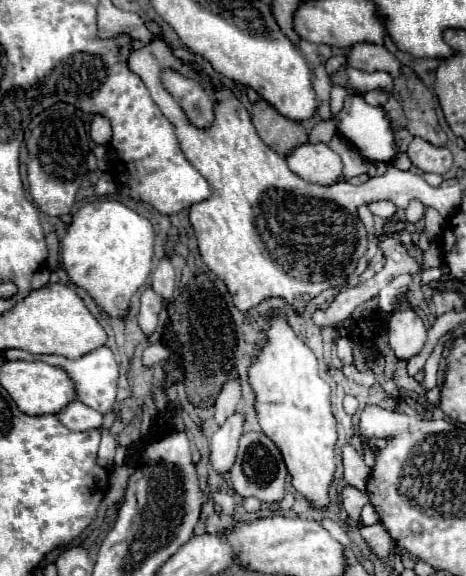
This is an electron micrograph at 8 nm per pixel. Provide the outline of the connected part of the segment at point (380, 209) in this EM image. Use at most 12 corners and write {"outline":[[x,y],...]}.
{"outline":[[372,201],[368,209],[382,219],[396,213],[392,201]]}

